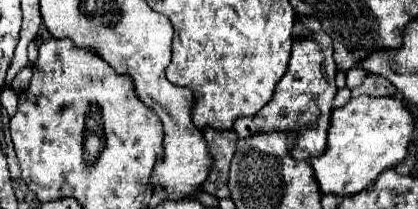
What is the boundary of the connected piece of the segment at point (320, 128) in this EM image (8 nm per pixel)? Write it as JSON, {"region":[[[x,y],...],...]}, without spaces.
{"region":[[[301,18],[303,26],[307,26],[313,34],[307,38],[295,38],[293,52],[289,60],[289,68],[281,82],[275,88],[273,100],[259,110],[253,118],[237,118],[235,132],[239,138],[247,138],[249,134],[261,132],[295,132],[297,140],[291,150],[291,156],[297,160],[311,160],[313,156],[323,154],[327,146],[327,130],[331,122],[331,102],[335,98],[335,74],[337,64],[333,60],[333,44],[329,34],[321,30],[321,24],[315,18]]]}

